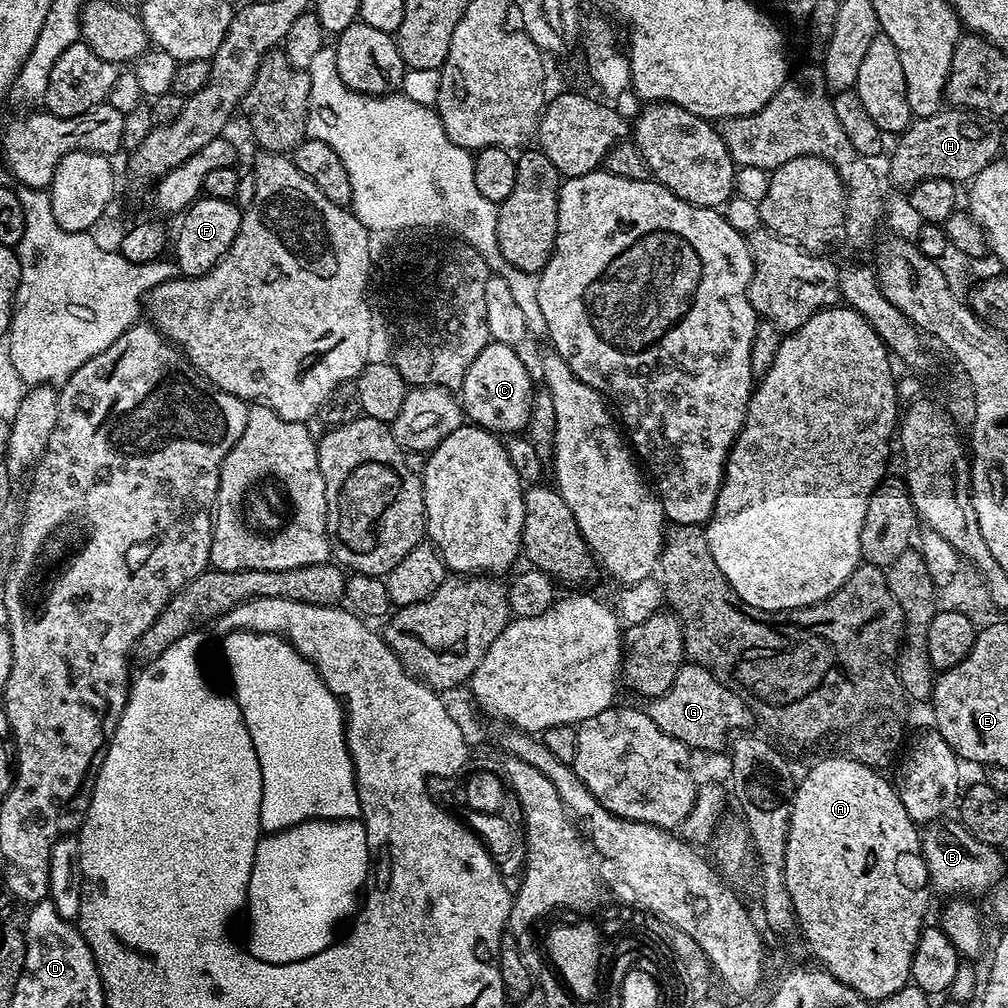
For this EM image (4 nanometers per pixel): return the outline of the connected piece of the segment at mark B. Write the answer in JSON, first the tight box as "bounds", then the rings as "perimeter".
{"bounds":[919,819,1005,894],"perimeter":[[[936,819],[923,829],[920,837],[919,855],[922,864],[928,867],[928,876],[932,879],[931,887],[948,894],[972,894],[968,892],[987,893],[1005,875],[1004,860],[1000,857],[999,847],[978,842],[974,834],[964,829],[959,819]]]}

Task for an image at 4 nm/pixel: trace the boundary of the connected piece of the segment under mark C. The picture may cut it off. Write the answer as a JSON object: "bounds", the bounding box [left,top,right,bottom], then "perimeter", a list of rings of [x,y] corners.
{"bounds":[458,342,534,434],"perimeter":[[[490,342],[482,354],[470,362],[470,370],[466,370],[466,378],[458,390],[458,399],[465,417],[475,427],[493,434],[523,433],[527,429],[534,383],[523,358],[516,352],[513,345]]]}

